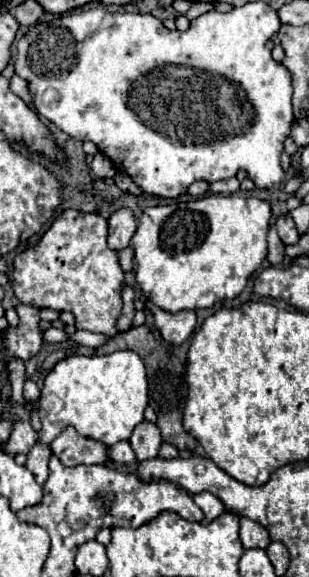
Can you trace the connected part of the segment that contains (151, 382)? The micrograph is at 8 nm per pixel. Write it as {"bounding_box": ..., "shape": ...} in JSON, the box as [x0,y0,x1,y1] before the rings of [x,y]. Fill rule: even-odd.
{"bounding_box":[98,325,196,451],"shape":[[[142,325],[142,327],[134,327],[128,329],[124,333],[118,333],[116,337],[112,337],[106,345],[98,347],[98,355],[106,355],[118,349],[130,349],[130,351],[138,351],[138,355],[144,359],[146,365],[146,375],[148,375],[148,397],[150,397],[150,405],[154,407],[158,421],[156,425],[162,431],[162,439],[170,445],[174,445],[176,449],[188,449],[194,451],[196,449],[196,439],[192,435],[188,435],[182,429],[182,411],[184,411],[184,399],[188,395],[188,383],[184,379],[184,365],[172,355],[168,353],[168,349],[152,335],[152,331]]]}

